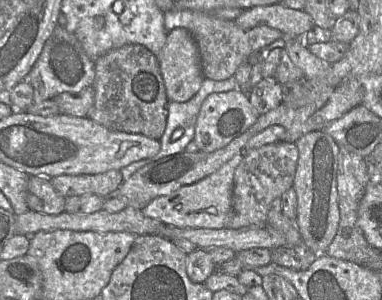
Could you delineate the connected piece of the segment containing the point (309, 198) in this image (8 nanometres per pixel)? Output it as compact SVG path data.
M324 130L304 134L297 141L299 151L293 188L297 195L296 227L305 245L316 255L324 254L334 239L340 221L337 173L339 145Z

